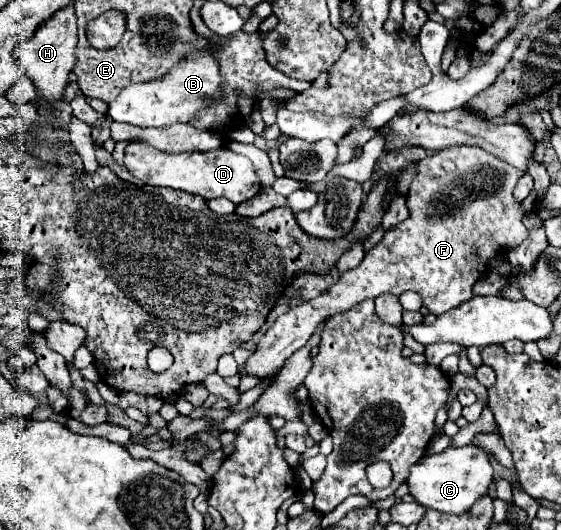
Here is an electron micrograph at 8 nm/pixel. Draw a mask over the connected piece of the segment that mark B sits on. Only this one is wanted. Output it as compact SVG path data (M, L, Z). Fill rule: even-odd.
M202 52L196 58L182 60L180 66L170 70L162 80L132 84L124 88L122 94L118 94L118 98L108 104L108 116L114 122L128 122L140 128L162 128L174 122L190 122L196 114L194 110L202 110L220 96L218 72L218 62L208 52Z

